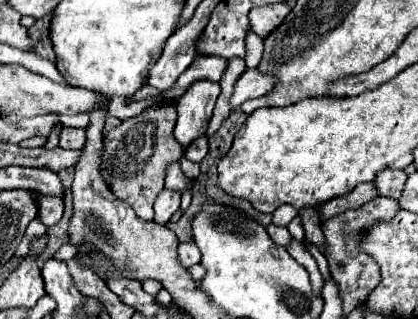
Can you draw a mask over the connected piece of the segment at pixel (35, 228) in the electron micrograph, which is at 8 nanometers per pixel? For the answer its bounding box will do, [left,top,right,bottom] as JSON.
[16,217,47,251]

